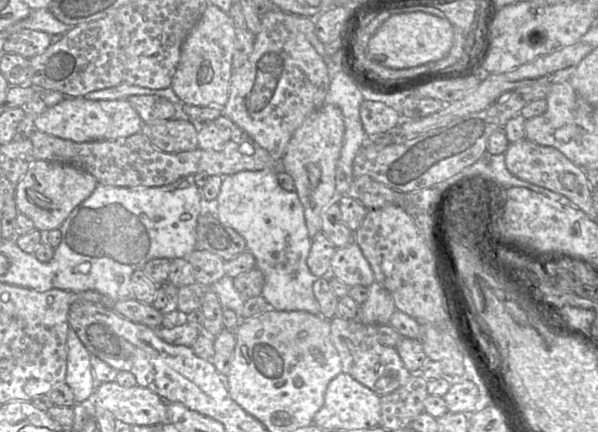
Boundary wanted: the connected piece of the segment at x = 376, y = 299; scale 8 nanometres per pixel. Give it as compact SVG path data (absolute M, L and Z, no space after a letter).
M376 281L368 287L369 296L360 305L357 319L368 325L387 325L396 311L390 293Z

